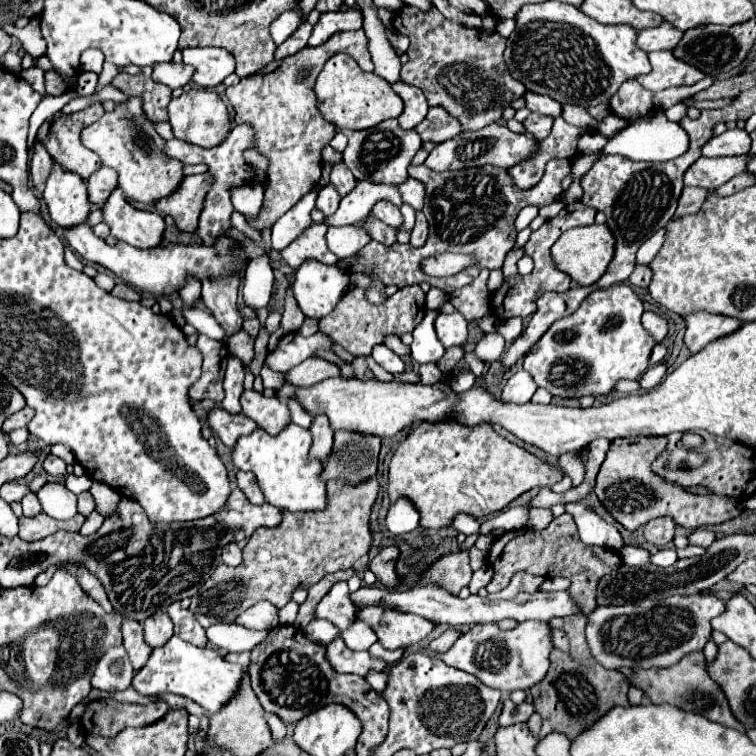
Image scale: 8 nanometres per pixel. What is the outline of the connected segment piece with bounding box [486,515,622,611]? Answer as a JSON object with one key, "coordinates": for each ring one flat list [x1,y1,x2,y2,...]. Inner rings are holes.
{"coordinates":[[570,515,556,517,544,531,536,531,530,527,508,531,494,541,494,547,488,555,488,565,494,569,494,579,486,587,488,591,502,591,516,571,526,571,540,577,556,577,562,575,572,581,568,589,572,597,580,603,582,611,592,611,596,607,596,587,602,575,618,569,622,565,620,555,612,549,604,547,588,547,578,539,576,525]]}

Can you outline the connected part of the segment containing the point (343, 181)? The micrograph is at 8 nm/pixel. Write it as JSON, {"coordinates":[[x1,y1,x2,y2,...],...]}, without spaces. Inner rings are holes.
{"coordinates":[[336,163,332,167,332,175,330,175,330,183,338,189,338,193,344,197,348,195,354,187,356,187,356,177,352,175,352,171,344,165,344,163]]}

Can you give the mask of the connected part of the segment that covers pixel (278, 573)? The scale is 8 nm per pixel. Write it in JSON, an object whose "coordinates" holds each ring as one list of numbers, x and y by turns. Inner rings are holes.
{"coordinates":[[368,477,362,483,348,485,344,481,328,483,328,509,324,511,306,511,306,513,288,513,284,511,284,523,280,529,258,529,244,547,244,559,238,567,218,565,212,577,200,587,198,595,192,597,190,609,194,611,198,623,208,629,212,623,232,623,240,613,244,613,254,603,266,599,278,609,284,607,296,589,310,589,324,575,350,569,360,557,370,551,370,511,378,495,378,477]]}

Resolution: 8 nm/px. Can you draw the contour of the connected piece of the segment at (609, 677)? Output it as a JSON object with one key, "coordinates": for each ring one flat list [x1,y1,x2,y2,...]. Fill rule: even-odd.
{"coordinates":[[586,615,552,619,550,627,556,627,556,629,562,629,568,633,570,653,566,655,566,653,554,649,550,655,548,675,530,689,536,713,540,713,544,719,538,737,542,739,548,733,556,731,556,733,564,733,570,741,574,741,582,731,592,727,612,707,626,707,628,705,628,699,626,699,628,683,622,673,610,671,592,659,592,653,588,651,588,645,584,639]]}

